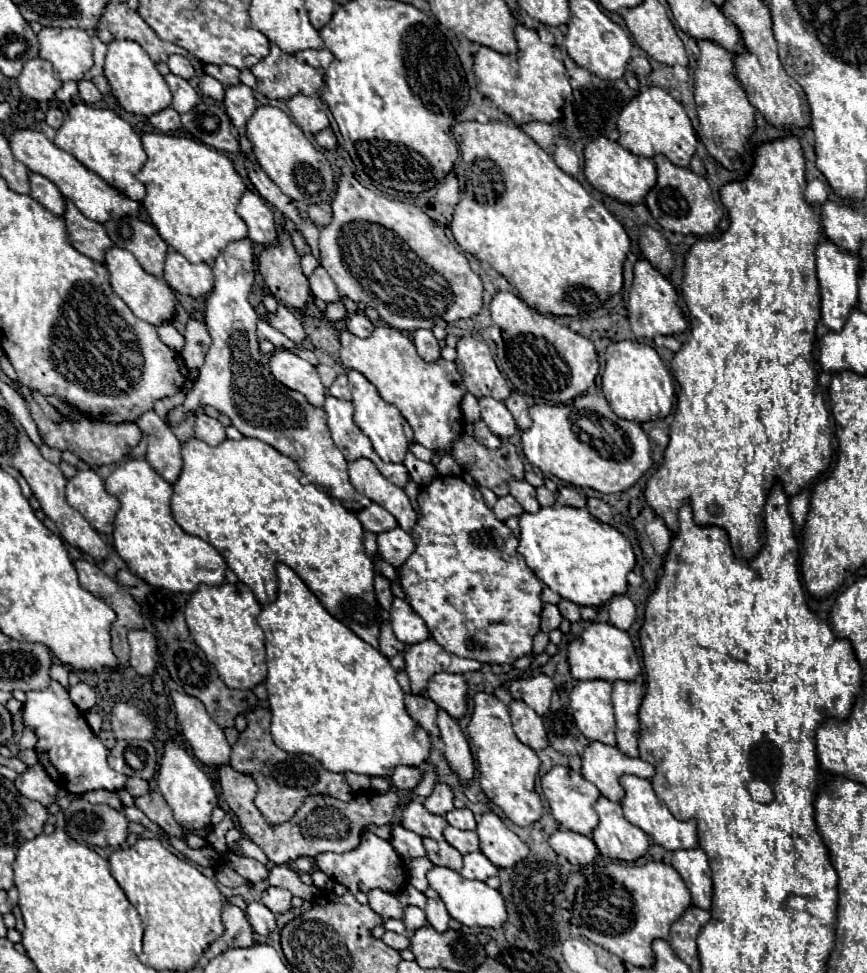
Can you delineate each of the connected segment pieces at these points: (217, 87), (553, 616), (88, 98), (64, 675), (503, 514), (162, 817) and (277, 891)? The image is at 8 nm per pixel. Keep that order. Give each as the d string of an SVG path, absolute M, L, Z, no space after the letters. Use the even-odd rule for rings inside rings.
M202 74L198 86L200 86L202 94L206 94L206 96L210 96L214 100L224 100L224 86L216 78L212 78L208 74Z
M544 604L542 624L540 624L542 632L552 632L552 630L556 630L556 628L560 626L560 622L562 622L562 616L560 616L558 608L556 608L554 604Z
M82 80L78 84L78 90L80 90L80 98L86 102L86 104L94 104L94 102L100 102L102 100L102 94L98 92L98 88L88 82L88 80Z
M54 664L54 666L52 666L52 670L50 670L50 678L56 680L56 682L60 682L64 690L70 688L70 684L68 684L68 670L66 670L62 664Z
M504 496L504 498L498 498L498 502L496 502L496 506L494 506L494 514L496 514L496 518L498 520L508 520L510 516L520 516L524 510L522 510L522 506L516 502L516 498L514 496Z
M150 792L146 796L136 798L136 806L156 824L160 824L168 834L184 840L186 834L184 830L176 824L174 816L172 816L172 808L168 806L168 802L164 800L164 796L160 792Z
M268 886L268 890L262 892L262 904L268 906L274 914L282 914L286 910L290 910L290 900L292 894L284 888L276 888L276 886Z

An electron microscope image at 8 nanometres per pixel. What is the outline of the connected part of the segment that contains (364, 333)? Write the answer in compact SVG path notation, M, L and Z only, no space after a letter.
M354 312L348 316L348 330L358 338L368 338L374 330L374 324L368 320L364 312Z

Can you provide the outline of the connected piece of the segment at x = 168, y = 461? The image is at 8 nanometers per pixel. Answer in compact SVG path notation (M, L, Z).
M146 412L136 422L144 434L148 434L148 450L146 450L146 462L156 470L158 476L162 476L166 482L174 484L180 470L182 470L182 444L172 434L168 424L158 418L154 412Z

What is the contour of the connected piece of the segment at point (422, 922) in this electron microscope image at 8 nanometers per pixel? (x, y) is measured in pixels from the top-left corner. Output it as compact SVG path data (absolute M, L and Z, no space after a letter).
M408 906L406 914L404 914L404 924L406 924L408 932L416 932L418 928L426 926L426 914L424 914L424 910L420 910L416 906Z

